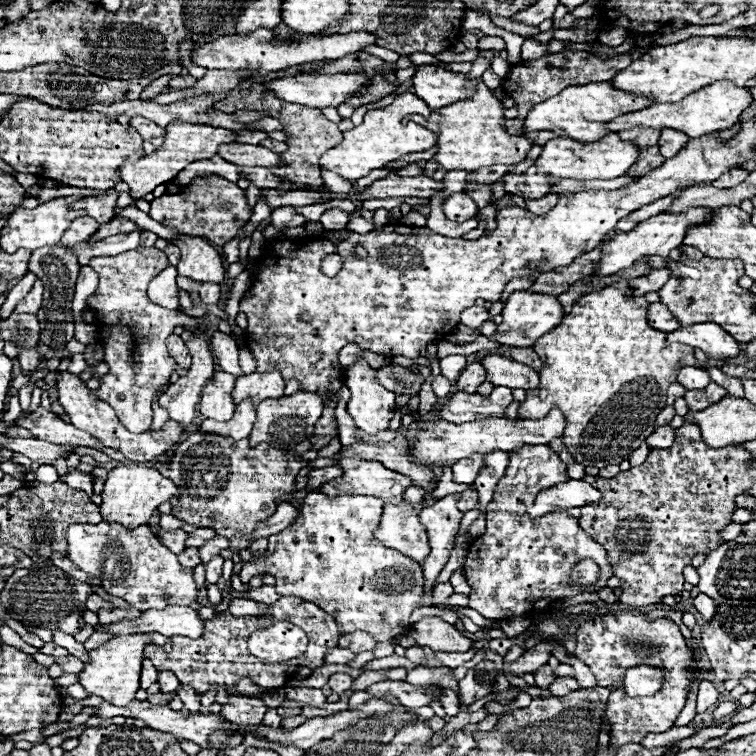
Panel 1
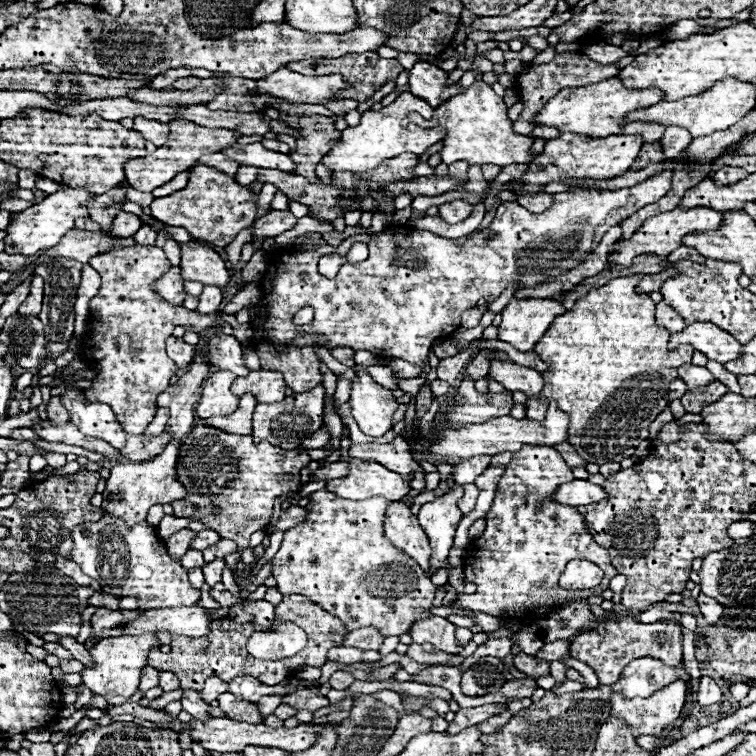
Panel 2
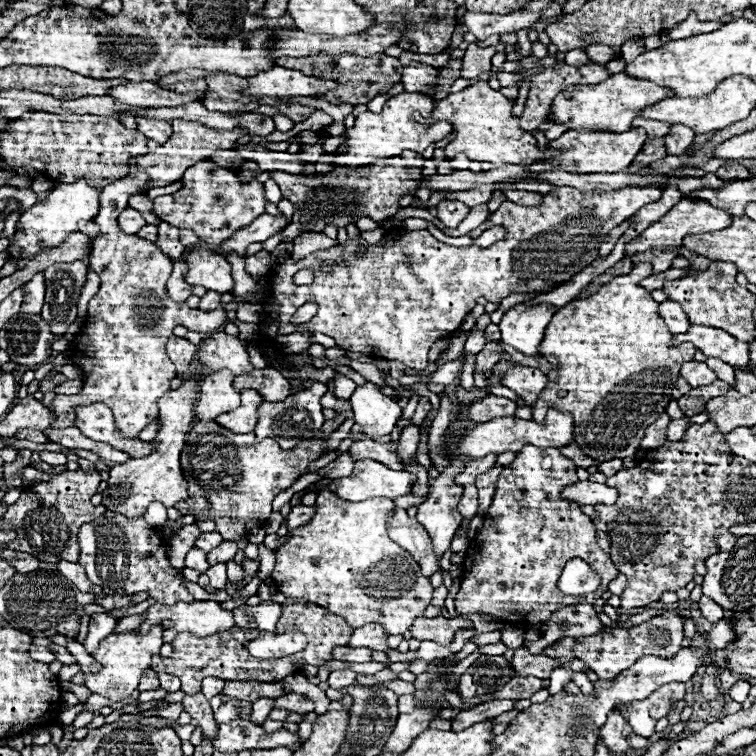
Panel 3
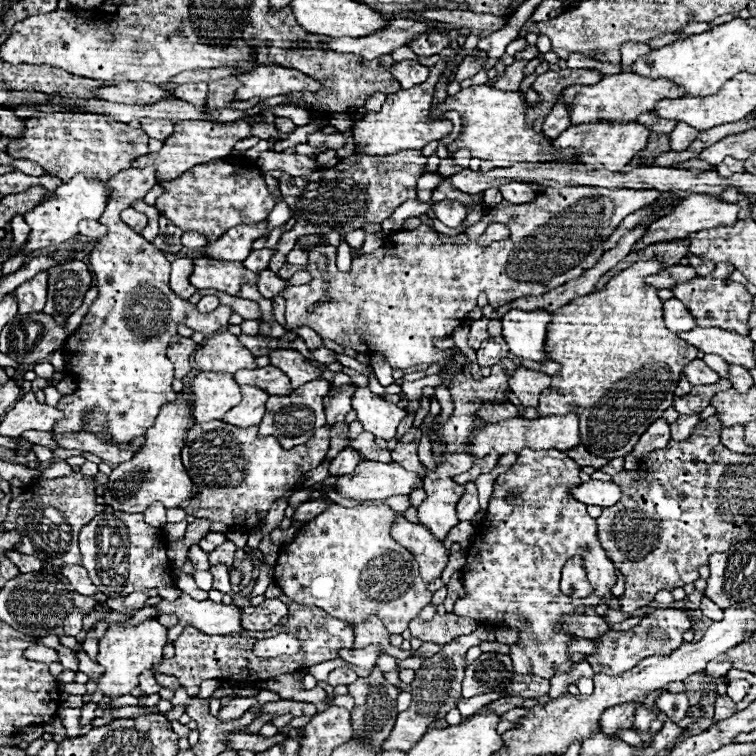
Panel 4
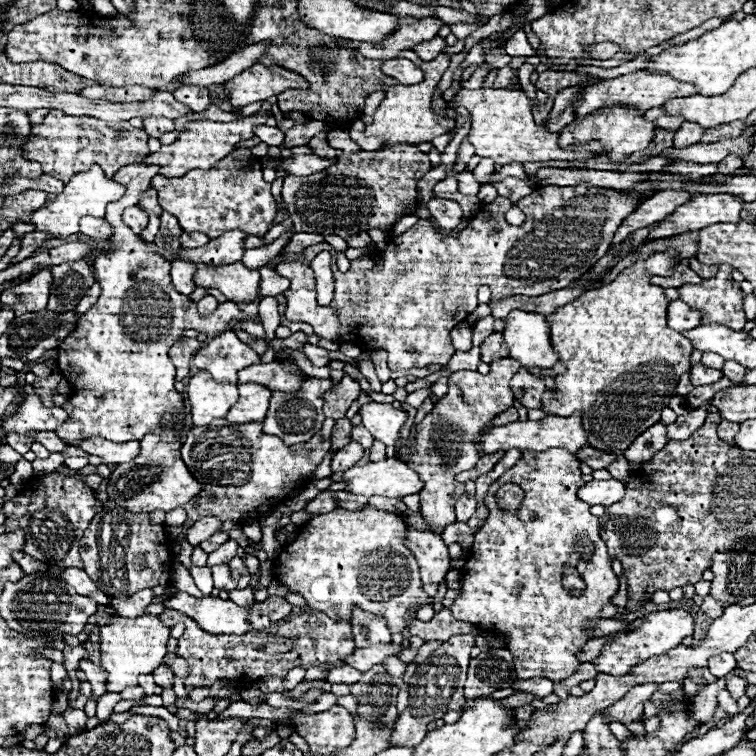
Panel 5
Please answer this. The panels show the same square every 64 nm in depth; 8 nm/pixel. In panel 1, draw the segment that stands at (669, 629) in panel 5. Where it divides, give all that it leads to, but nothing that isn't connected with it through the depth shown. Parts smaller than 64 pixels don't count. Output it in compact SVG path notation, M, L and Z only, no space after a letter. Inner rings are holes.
M618 610L604 616L596 616L592 620L584 620L580 628L576 628L576 658L590 666L598 686L612 684L614 688L606 704L606 720L612 728L612 748L620 748L630 742L638 744L648 732L668 730L685 706L694 678L692 668L696 668L694 654L690 652L678 624L670 618L648 620L646 614L638 610ZM636 664L650 664L664 670L666 676L662 688L656 694L644 698L630 698L622 688L616 688L616 684L624 682L624 672Z

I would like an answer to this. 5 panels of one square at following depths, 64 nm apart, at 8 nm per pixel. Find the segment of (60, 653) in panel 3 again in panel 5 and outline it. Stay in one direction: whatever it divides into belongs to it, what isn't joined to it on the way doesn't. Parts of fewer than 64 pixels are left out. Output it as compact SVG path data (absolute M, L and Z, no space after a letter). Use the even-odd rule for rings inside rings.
M66 646L62 652L64 652L64 666L66 666L68 672L76 672L78 670L78 662L82 658L88 658L88 652L82 646L76 646L76 648Z

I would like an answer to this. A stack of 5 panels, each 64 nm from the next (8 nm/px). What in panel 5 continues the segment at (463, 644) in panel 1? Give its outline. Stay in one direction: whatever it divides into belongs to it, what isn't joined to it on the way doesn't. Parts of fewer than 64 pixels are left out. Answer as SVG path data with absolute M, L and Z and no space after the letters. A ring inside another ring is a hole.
M444 608L442 612L436 612L430 622L414 620L408 626L408 630L410 630L412 636L420 636L424 642L432 642L432 640L446 642L450 636L474 632L476 626L474 624L468 624L468 622L462 622L462 620L456 620L452 616L452 612L448 608Z

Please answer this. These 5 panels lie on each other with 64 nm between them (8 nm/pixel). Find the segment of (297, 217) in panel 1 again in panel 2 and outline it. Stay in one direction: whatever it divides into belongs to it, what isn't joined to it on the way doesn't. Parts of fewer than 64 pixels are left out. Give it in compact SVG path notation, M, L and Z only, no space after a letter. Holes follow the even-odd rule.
M270 210L264 218L260 218L256 224L254 224L254 238L274 238L278 236L280 232L286 232L286 230L292 230L296 226L298 218L290 212L290 210Z

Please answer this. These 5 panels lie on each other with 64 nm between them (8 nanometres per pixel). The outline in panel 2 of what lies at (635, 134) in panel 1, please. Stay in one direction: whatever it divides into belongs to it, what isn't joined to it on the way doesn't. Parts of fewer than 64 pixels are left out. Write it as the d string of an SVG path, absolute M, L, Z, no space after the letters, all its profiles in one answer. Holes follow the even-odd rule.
M626 124L622 128L622 134L626 134L626 136L640 134L644 144L652 144L652 142L660 140L660 136L664 134L664 128L660 128L660 124Z

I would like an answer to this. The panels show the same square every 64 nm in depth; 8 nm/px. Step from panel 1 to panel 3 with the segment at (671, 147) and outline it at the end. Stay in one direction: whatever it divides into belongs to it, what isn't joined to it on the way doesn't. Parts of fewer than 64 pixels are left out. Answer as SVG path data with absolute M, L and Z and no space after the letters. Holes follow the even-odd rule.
M674 124L668 132L668 136L664 136L664 144L666 144L666 152L670 156L680 156L690 144L694 142L692 130L684 128L682 124Z

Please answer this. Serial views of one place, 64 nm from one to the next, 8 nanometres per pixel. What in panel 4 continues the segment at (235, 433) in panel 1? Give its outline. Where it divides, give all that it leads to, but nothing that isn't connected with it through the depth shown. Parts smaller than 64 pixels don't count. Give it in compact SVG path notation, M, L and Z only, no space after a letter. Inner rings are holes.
M242 386L242 402L222 416L222 422L236 426L236 428L250 428L258 426L264 416L264 404L268 394L264 390L256 390L252 386Z

